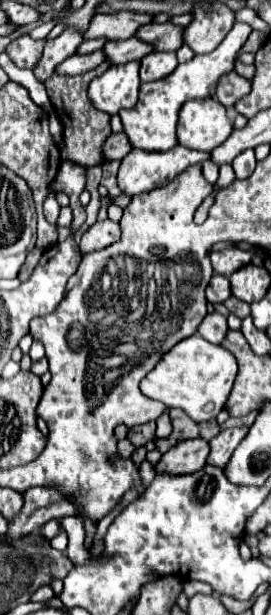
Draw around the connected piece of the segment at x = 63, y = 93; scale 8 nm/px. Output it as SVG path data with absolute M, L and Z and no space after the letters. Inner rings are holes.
M104 61L100 67L92 69L90 73L84 73L84 75L74 75L74 77L60 77L60 75L52 75L50 81L46 81L46 89L48 89L48 95L50 95L50 101L52 105L56 107L58 111L58 117L64 125L64 143L66 147L62 149L62 159L74 159L76 163L80 165L86 165L86 167L92 167L92 165L102 165L106 163L104 159L104 153L102 153L102 147L106 143L106 139L112 135L112 129L110 129L110 115L108 113L102 113L98 111L90 99L88 99L88 85L94 77L102 75L106 69L110 67L108 61Z

